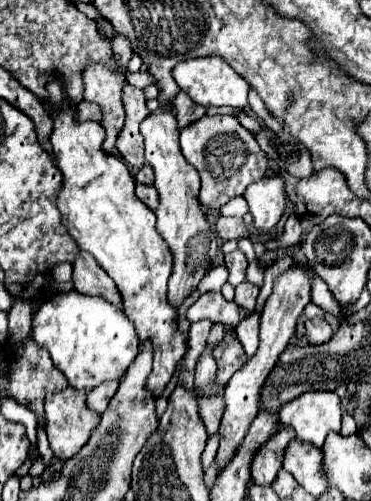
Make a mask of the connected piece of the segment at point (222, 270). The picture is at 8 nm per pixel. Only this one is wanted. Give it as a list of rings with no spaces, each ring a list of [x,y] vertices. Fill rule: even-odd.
[[[216,266],[216,268],[212,268],[212,270],[200,280],[198,290],[200,290],[200,294],[204,294],[204,292],[208,292],[208,290],[220,292],[220,286],[222,286],[226,280],[228,280],[228,270],[226,270],[226,266]]]

